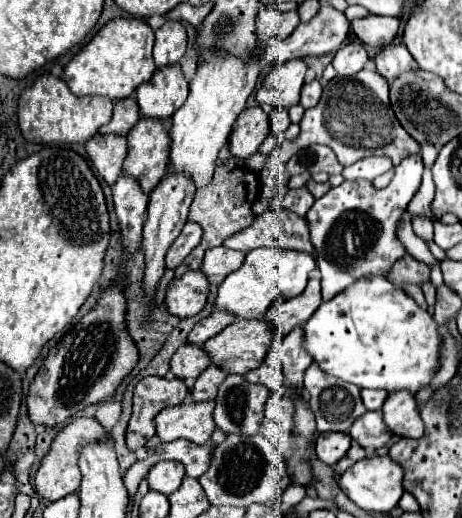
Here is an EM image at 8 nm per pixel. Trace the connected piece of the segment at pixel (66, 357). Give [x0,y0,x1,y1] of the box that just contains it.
[27,281,137,427]

